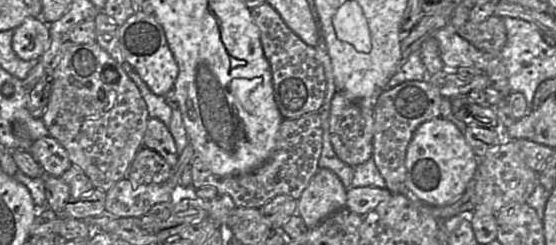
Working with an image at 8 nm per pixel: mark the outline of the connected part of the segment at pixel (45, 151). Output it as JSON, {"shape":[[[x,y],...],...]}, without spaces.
{"shape":[[[50,135],[35,140],[30,147],[30,153],[47,175],[61,178],[72,166],[65,148]]]}

